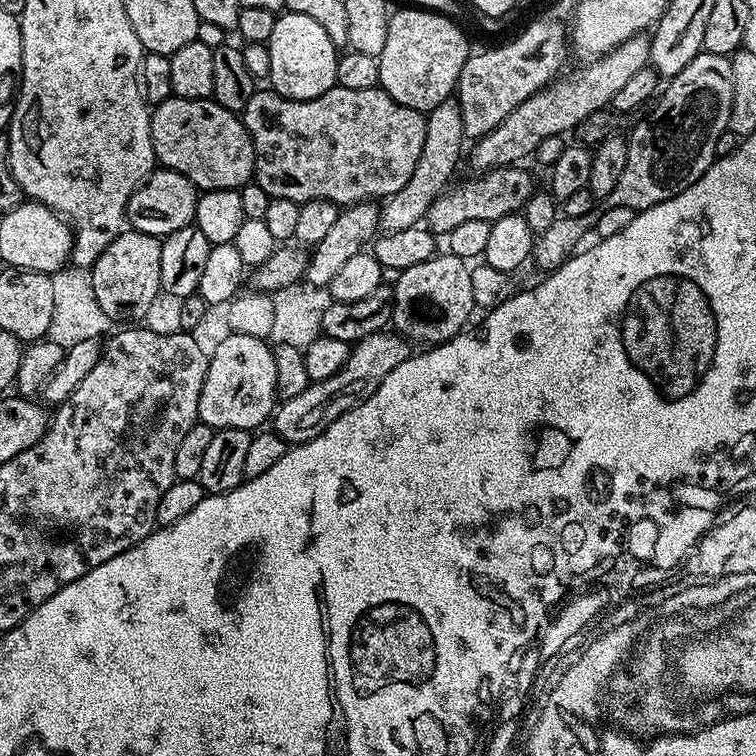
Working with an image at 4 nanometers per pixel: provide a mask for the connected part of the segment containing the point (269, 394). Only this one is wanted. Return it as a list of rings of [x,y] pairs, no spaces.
[[[228,332],[216,344],[216,349],[211,349],[208,358],[206,378],[202,382],[202,394],[198,398],[199,423],[210,426],[213,430],[222,428],[246,428],[256,430],[260,424],[273,415],[277,407],[278,397],[276,383],[274,382],[274,356],[267,339],[250,334]]]

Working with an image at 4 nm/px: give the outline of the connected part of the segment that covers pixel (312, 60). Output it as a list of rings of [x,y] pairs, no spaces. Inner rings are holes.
[[[281,11],[274,22],[267,48],[270,54],[267,83],[271,91],[285,100],[313,100],[326,94],[326,90],[337,87],[338,45],[330,42],[330,34],[326,34],[326,30],[307,14]]]

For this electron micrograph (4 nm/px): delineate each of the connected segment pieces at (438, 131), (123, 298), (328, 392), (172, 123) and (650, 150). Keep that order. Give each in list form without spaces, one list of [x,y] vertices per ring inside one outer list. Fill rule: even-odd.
[[[455,99],[443,100],[426,116],[426,142],[422,142],[422,154],[414,166],[414,174],[402,190],[387,197],[380,204],[380,225],[384,232],[415,228],[427,217],[431,204],[449,187],[452,175],[456,172],[456,163],[460,160],[460,147],[466,144],[462,130],[462,114]]]
[[[122,230],[93,262],[90,277],[99,306],[112,322],[140,322],[161,295],[162,240],[145,232]]]
[[[381,330],[357,340],[351,345],[342,370],[325,380],[309,383],[308,388],[302,390],[302,394],[283,401],[271,417],[271,427],[289,446],[305,444],[318,438],[318,434],[322,434],[330,422],[334,422],[342,413],[370,398],[370,394],[378,390],[386,374],[390,374],[394,366],[402,366],[402,362],[413,355],[413,352],[413,345],[392,330]]]
[[[172,96],[151,109],[152,145],[157,161],[171,172],[181,172],[200,190],[239,190],[253,179],[254,146],[243,119],[209,98],[187,100]]]
[[[701,50],[682,74],[671,77],[663,85],[658,99],[647,109],[648,117],[638,121],[632,136],[627,137],[626,170],[618,178],[615,193],[607,197],[607,206],[630,206],[637,213],[674,198],[698,182],[717,159],[718,138],[729,131],[733,102],[731,59]]]

